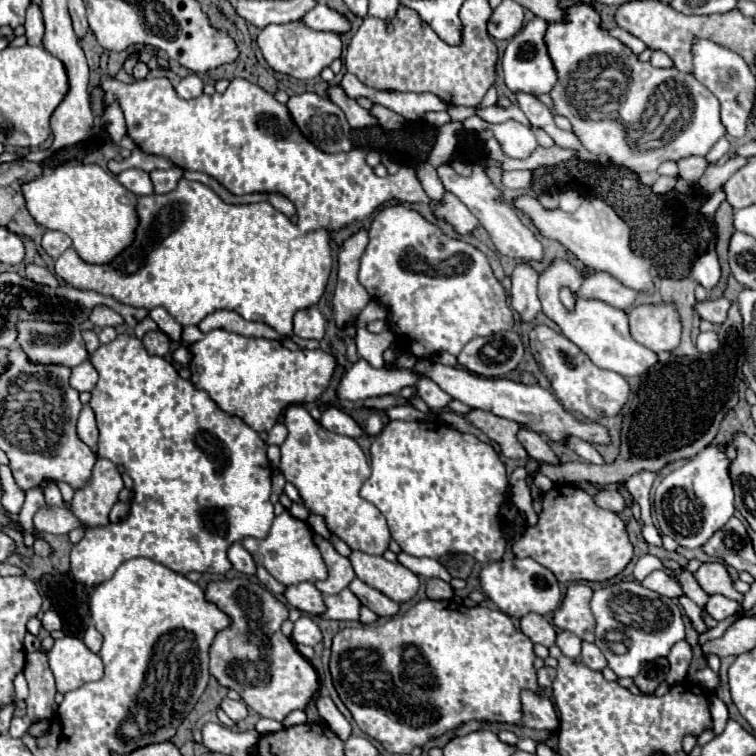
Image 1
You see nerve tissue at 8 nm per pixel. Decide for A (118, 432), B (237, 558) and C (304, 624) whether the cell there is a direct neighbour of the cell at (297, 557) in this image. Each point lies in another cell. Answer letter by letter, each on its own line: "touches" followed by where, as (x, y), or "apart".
A: touches (258, 537)
B: touches (249, 553)
C: apart

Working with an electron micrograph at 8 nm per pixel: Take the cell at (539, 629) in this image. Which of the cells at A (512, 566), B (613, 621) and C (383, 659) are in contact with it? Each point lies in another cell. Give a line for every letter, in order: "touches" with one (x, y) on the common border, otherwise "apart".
A: touches (534, 612)
B: apart
C: touches (524, 634)

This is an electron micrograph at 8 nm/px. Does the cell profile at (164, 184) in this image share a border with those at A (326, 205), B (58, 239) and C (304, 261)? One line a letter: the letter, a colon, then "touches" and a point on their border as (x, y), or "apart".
A: touches (180, 167)
B: apart
C: touches (169, 191)

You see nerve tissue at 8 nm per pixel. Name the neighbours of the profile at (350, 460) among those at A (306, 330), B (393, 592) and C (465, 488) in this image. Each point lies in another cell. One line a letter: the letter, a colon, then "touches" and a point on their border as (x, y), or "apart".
A: apart
B: touches (368, 553)
C: touches (372, 503)

